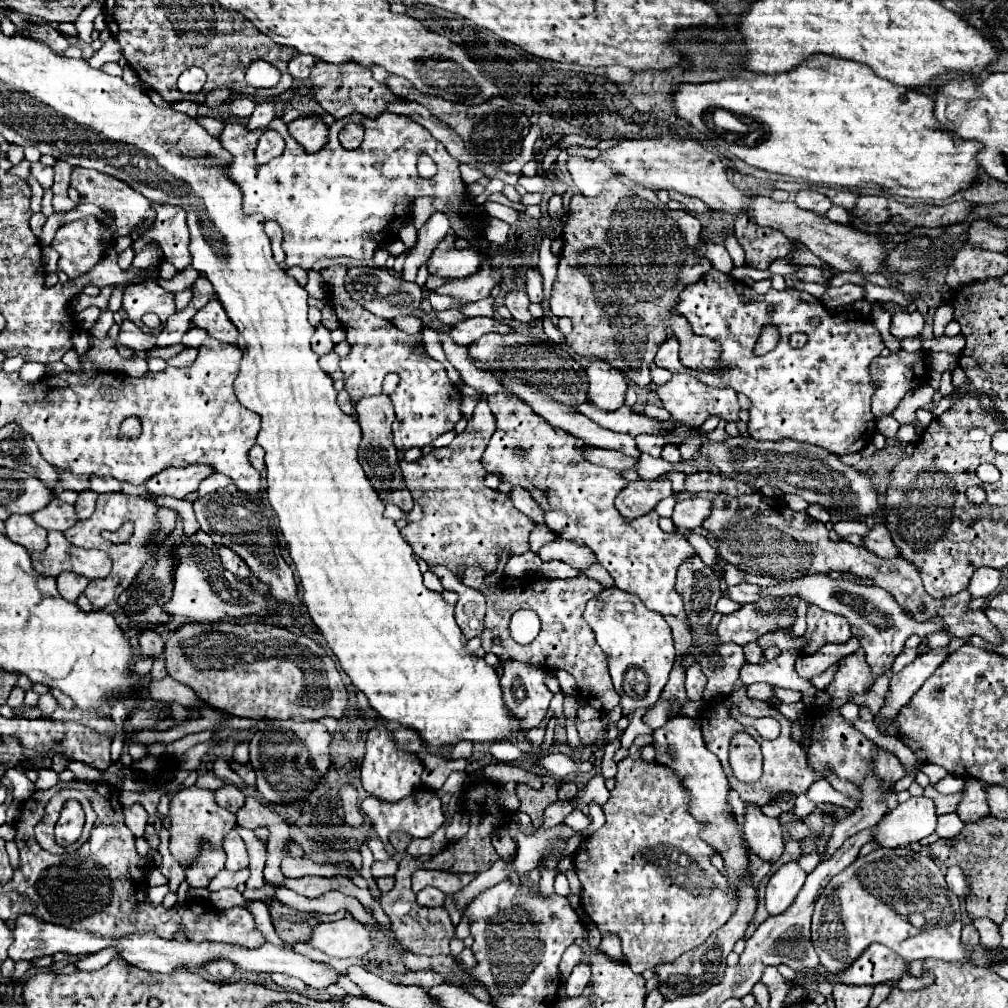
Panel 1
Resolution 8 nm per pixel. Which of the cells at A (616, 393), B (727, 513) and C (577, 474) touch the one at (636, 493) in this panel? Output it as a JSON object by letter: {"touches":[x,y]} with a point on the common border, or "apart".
{"A":"apart","B":"apart","C":{"touches":[619,511]}}

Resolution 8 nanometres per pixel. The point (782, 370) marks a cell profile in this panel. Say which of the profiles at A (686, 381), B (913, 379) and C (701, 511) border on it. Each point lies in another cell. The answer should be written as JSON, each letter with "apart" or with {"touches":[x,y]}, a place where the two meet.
{"A":{"touches":[704,382]},"B":{"touches":[875,389]},"C":"apart"}

